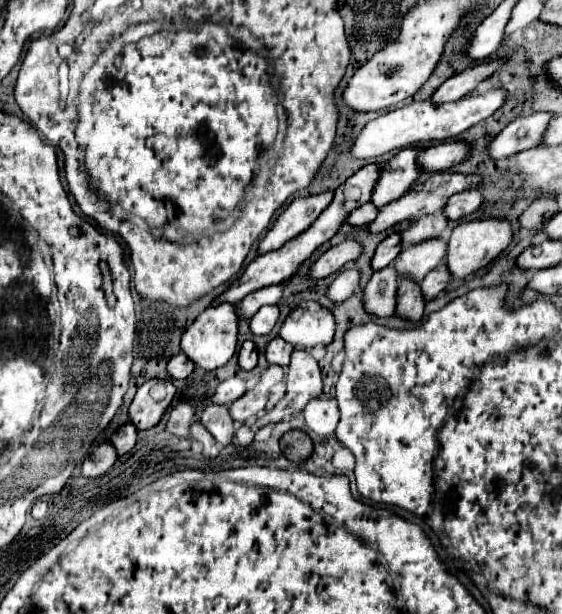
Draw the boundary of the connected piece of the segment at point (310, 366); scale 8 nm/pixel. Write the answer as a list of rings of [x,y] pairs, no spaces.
[[[293,350],[291,354],[291,364],[289,364],[289,376],[287,376],[287,394],[283,400],[277,402],[277,406],[267,412],[263,418],[269,420],[265,424],[271,424],[271,422],[281,422],[283,418],[287,416],[293,416],[293,414],[299,414],[309,400],[313,400],[313,396],[321,396],[323,392],[323,382],[321,382],[321,372],[319,372],[319,364],[317,360],[305,352],[305,350]]]

